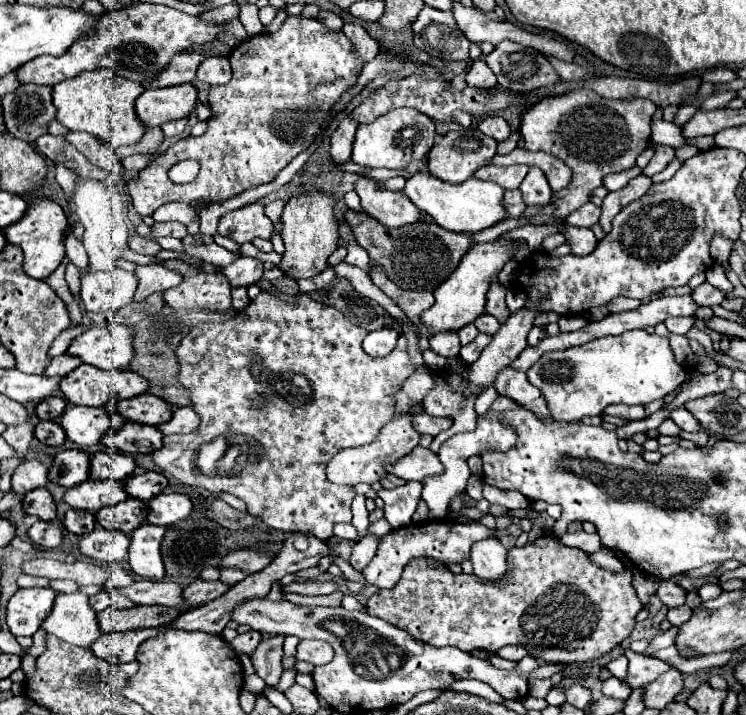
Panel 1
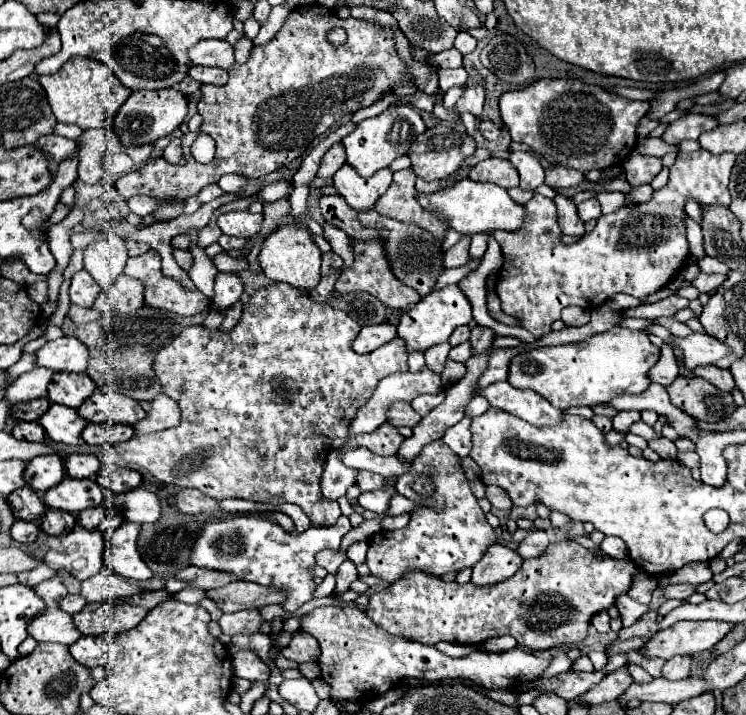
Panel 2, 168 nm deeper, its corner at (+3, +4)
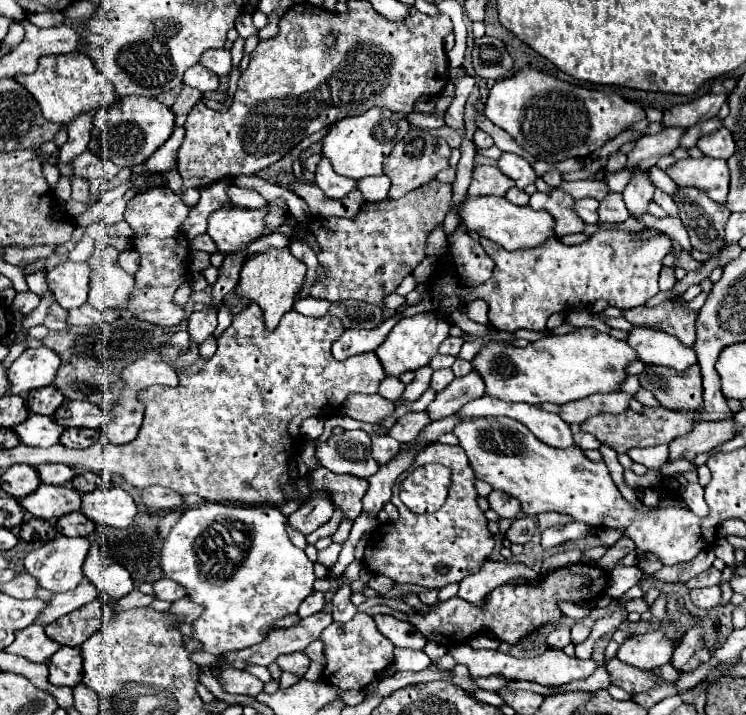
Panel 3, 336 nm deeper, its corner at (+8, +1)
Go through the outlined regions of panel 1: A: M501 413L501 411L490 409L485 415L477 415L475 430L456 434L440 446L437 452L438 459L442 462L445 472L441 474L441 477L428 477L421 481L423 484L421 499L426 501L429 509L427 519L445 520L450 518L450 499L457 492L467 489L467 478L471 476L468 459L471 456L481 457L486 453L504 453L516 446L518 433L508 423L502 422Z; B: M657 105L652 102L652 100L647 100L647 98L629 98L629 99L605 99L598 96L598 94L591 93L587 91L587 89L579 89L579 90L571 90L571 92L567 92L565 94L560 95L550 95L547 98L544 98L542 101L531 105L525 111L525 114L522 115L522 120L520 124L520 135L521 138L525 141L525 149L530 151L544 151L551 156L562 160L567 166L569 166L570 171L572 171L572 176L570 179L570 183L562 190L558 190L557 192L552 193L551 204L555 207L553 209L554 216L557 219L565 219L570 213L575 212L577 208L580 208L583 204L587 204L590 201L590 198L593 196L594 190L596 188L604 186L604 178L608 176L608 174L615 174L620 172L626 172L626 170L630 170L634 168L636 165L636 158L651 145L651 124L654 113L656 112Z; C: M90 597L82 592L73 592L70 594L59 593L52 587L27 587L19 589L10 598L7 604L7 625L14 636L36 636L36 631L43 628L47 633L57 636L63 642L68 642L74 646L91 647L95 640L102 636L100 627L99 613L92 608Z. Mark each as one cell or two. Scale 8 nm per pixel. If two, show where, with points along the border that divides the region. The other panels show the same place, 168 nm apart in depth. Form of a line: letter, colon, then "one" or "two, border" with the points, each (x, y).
A: one
B: one
C: two, border (59, 593), (55, 597), (51, 611), (41, 622), (41, 627)

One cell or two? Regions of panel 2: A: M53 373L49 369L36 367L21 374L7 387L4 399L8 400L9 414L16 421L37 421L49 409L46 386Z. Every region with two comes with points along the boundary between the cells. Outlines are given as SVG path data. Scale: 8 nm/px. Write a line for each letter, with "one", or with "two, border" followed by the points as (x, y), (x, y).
A: two, border (45, 397), (41, 396), (18, 401), (9, 408)

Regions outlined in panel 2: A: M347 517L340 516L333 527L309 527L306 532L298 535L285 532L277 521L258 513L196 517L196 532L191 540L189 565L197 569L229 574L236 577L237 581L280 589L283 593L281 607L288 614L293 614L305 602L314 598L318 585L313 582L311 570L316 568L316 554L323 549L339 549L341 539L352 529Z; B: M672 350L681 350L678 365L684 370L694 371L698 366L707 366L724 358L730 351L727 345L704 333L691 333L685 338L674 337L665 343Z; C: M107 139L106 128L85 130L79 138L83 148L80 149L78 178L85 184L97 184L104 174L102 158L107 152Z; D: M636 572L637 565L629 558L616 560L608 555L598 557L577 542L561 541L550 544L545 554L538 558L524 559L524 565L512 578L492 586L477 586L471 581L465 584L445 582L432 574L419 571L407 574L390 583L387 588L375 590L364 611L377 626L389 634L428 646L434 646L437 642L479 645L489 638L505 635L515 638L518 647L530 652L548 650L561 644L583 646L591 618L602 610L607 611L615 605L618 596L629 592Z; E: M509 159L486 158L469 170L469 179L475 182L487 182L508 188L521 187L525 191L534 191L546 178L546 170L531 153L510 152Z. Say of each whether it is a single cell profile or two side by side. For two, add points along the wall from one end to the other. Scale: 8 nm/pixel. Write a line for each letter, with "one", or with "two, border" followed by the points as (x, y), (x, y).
A: one
B: one
C: one
D: one
E: two, border (508, 160), (518, 174), (520, 186)

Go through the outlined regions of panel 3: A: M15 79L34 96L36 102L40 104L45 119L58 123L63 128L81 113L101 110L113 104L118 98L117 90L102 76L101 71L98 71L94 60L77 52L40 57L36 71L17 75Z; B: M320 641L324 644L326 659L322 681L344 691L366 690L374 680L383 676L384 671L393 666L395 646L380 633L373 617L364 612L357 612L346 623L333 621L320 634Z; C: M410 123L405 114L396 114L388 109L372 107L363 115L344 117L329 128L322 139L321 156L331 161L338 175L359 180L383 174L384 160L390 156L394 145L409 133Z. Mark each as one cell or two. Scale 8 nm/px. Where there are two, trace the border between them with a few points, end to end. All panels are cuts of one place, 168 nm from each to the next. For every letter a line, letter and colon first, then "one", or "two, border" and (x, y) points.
A: one
B: one
C: one

